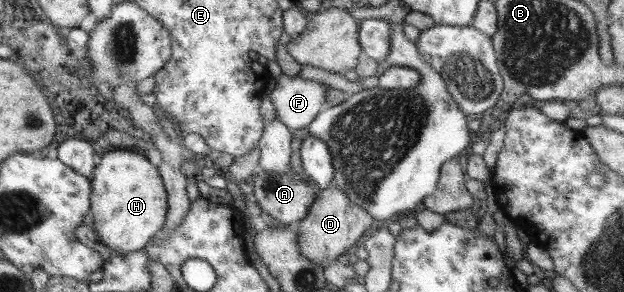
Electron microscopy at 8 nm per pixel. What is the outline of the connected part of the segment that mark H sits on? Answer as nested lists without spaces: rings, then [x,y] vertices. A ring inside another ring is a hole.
[[[129,149],[113,150],[101,153],[101,162],[96,165],[91,180],[90,215],[93,216],[94,230],[102,243],[110,249],[111,255],[133,253],[144,249],[153,242],[156,233],[162,230],[168,214],[168,193],[165,183],[159,176],[159,169],[152,165],[145,153],[140,150],[131,152]]]

